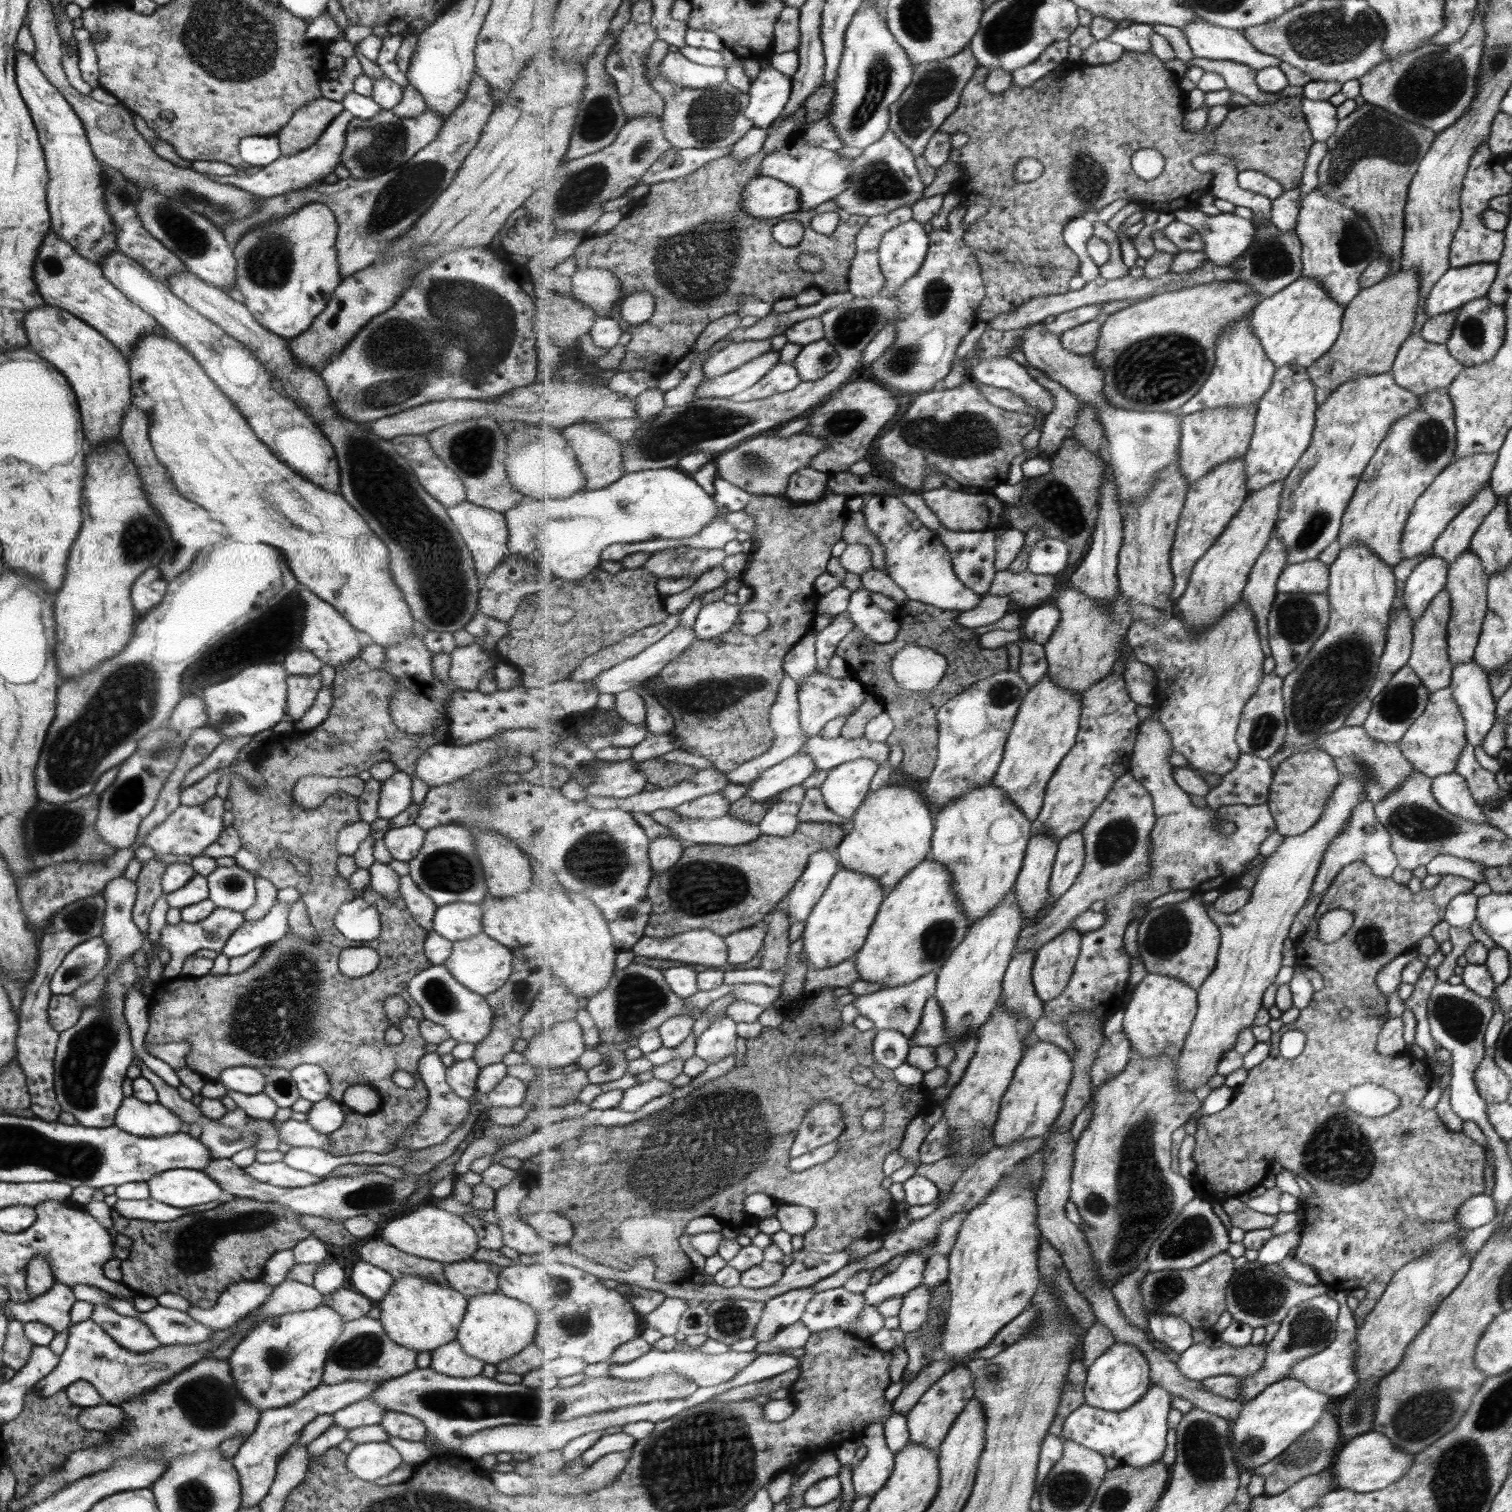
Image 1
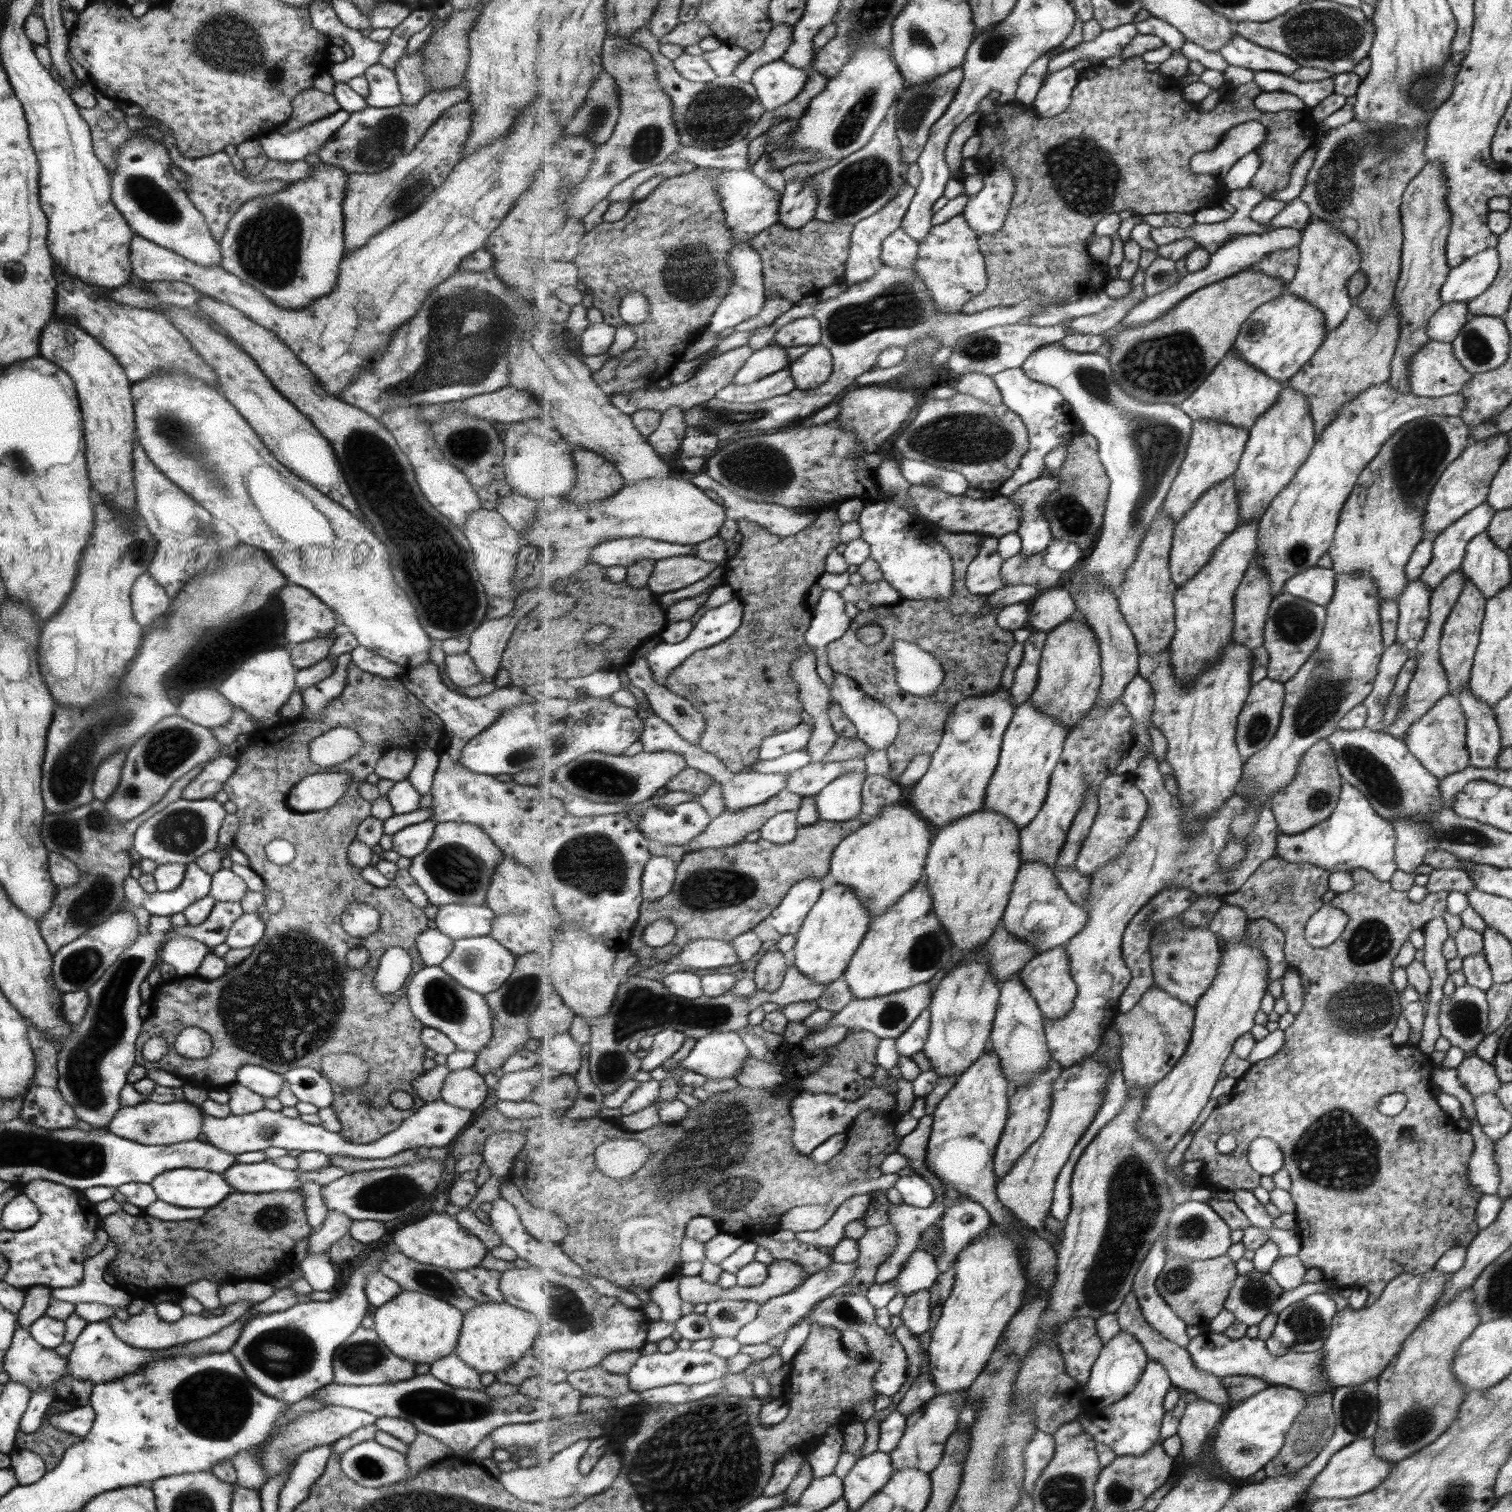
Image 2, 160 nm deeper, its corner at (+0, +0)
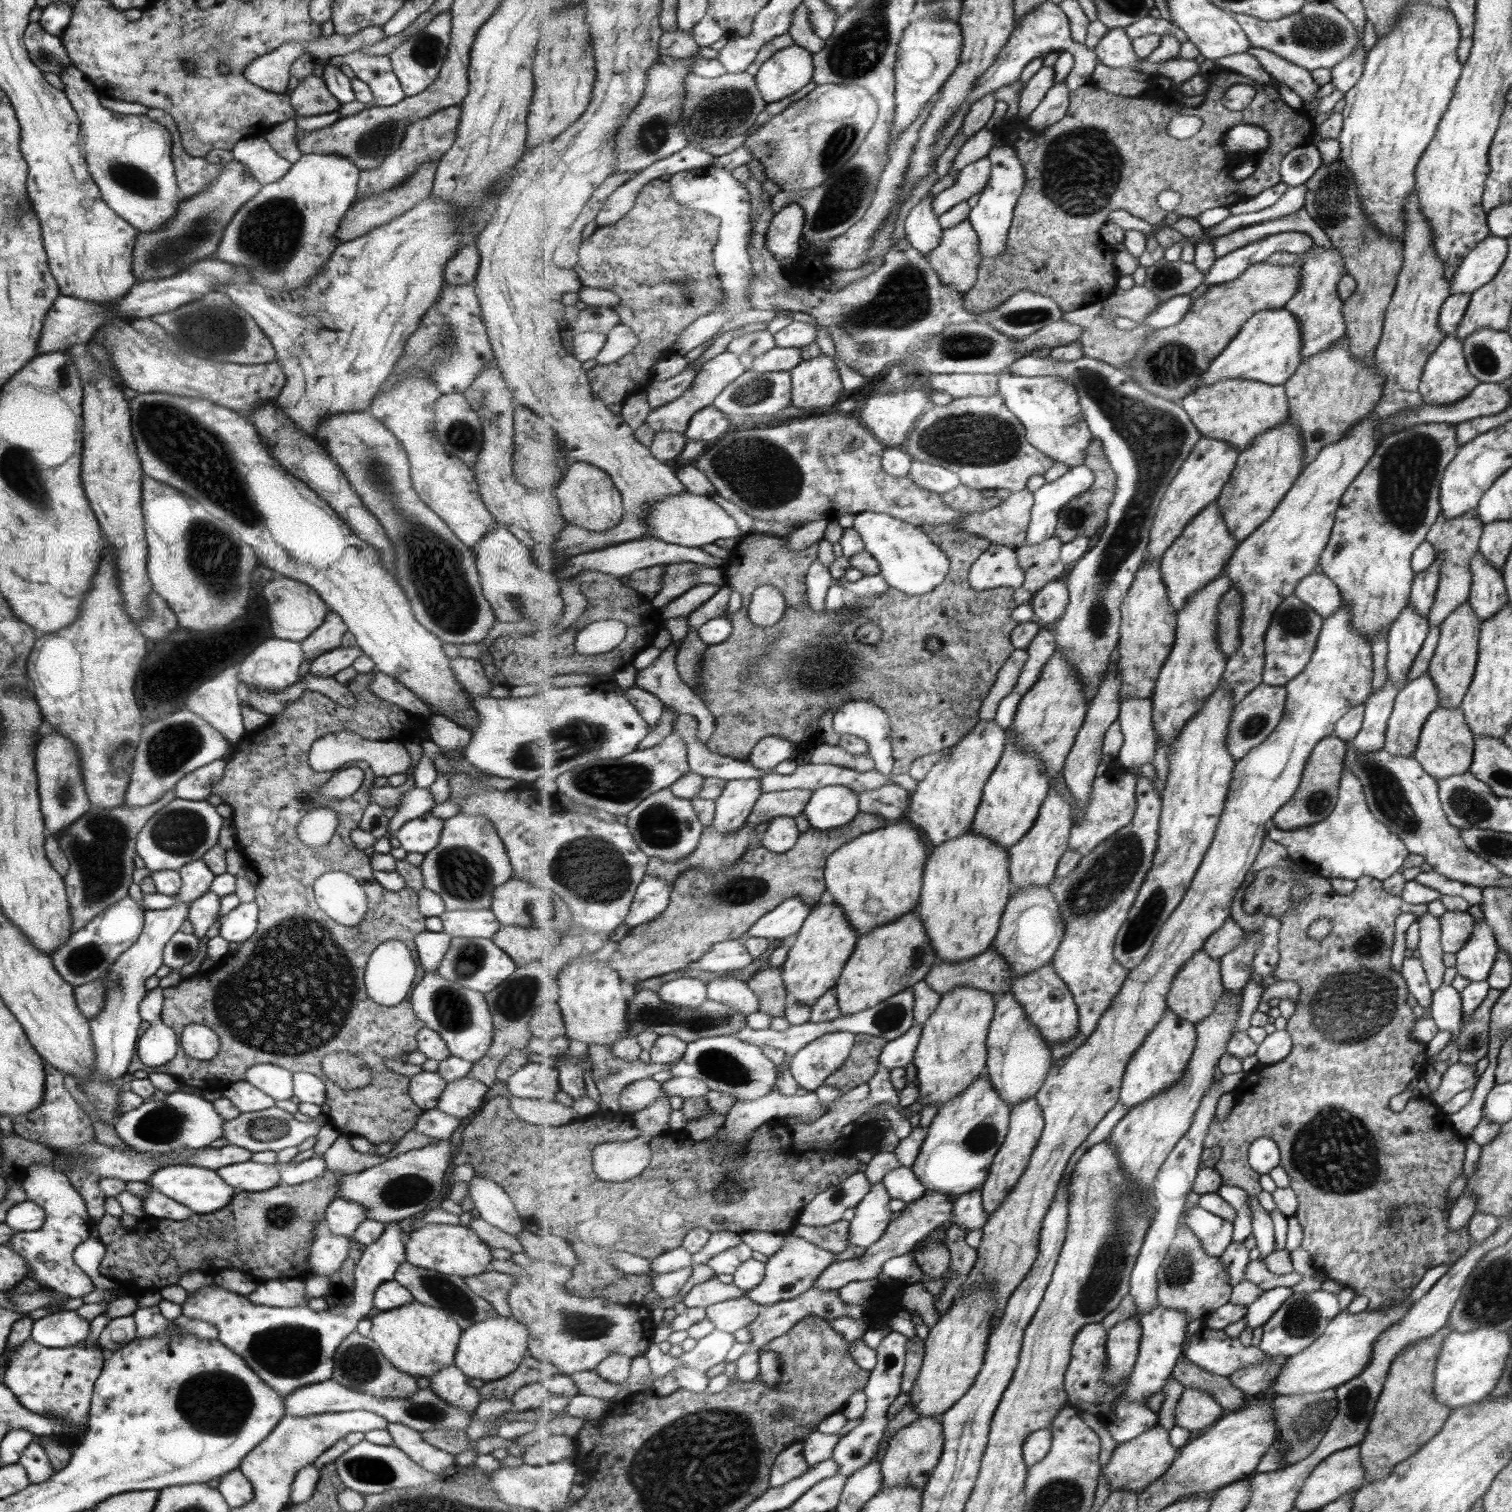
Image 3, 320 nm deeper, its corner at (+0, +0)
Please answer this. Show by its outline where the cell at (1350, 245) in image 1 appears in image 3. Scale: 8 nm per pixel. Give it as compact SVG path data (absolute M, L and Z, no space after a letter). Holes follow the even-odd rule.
M1315 245L1302 258L1302 286L1285 308L1300 322L1303 339L1302 360L1307 362L1312 356L1326 352L1336 340L1344 336L1344 322L1340 311L1343 301L1339 299L1337 284L1346 271L1342 255L1332 246L1327 248Z

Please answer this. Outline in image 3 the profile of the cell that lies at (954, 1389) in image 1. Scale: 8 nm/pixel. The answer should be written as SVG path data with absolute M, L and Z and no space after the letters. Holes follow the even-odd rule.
M941 1415L920 1417L902 1428L888 1443L888 1451L881 1462L884 1486L912 1486L924 1489L944 1451L945 1437Z

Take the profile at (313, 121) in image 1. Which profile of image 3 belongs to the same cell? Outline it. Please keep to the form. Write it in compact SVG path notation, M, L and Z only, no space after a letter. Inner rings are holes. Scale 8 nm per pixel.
M312 74L291 83L289 97L295 118L327 114L336 111L340 105L327 90L322 79Z

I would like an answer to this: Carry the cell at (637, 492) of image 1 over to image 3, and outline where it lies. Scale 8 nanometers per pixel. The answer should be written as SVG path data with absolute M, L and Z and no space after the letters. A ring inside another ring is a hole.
M689 491L656 500L648 508L646 521L654 532L653 536L681 546L702 547L706 544L713 545L715 541L744 536L737 526L737 520L729 516L717 502L711 499L711 496L693 494Z

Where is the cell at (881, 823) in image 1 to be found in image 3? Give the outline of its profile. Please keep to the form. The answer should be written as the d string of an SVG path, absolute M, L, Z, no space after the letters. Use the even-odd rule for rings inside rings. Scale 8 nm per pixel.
M906 818L891 822L883 828L862 834L859 838L848 842L830 854L826 864L826 885L833 903L840 904L847 913L847 919L856 928L859 935L872 932L875 928L889 925L893 921L916 910L922 897L924 872L927 862L927 844L921 838L917 826ZM869 900L879 900L881 910L876 914L867 910Z

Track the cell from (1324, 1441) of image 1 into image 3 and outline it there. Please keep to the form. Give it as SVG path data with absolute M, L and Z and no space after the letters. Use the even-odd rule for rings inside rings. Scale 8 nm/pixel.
M1335 1389L1321 1393L1310 1393L1292 1396L1275 1396L1274 1413L1281 1432L1281 1438L1288 1450L1284 1462L1285 1466L1294 1465L1305 1460L1323 1440L1329 1430L1331 1419L1337 1412L1338 1402L1335 1402Z

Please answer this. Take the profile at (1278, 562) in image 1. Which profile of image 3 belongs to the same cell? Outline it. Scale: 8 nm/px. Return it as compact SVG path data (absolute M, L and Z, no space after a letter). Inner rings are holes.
M1233 586L1219 603L1218 636L1221 651L1231 657L1241 646L1243 593Z

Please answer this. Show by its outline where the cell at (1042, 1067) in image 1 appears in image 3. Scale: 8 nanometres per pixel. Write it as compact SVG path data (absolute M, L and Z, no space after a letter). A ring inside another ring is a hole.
M1036 1097L1012 1107L1010 1112L1010 1133L1006 1137L1002 1149L995 1156L994 1165L990 1168L991 1172L982 1190L983 1207L986 1208L989 1215L1005 1203L1007 1195L1015 1189L1015 1186L1019 1183L1019 1178L1022 1178L1023 1173L1026 1172L1031 1161L1031 1155L1034 1154L1035 1147L1039 1145L1039 1140L1041 1140L1045 1130L1046 1120L1043 1113L1042 1106L1038 1103Z

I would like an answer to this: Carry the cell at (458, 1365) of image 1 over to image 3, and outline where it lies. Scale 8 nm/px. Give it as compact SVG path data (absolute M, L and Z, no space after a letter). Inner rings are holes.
M451 1365L428 1377L429 1386L445 1405L457 1407L463 1412L473 1414L479 1405L477 1388L471 1387L469 1379L455 1366Z

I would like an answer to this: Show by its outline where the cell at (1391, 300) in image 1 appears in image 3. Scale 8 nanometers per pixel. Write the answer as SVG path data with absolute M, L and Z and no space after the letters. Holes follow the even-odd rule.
M1346 336L1321 354L1312 356L1295 371L1286 382L1286 393L1290 402L1290 418L1297 421L1305 439L1306 461L1309 466L1329 446L1345 437L1352 426L1370 414L1382 394L1384 378L1378 373L1374 359L1370 362L1350 358L1349 342Z

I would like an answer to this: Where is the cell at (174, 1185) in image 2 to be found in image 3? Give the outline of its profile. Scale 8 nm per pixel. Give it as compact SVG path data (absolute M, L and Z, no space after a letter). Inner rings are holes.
M172 1165L155 1170L148 1178L148 1184L159 1194L171 1198L175 1203L186 1206L197 1214L211 1214L225 1208L233 1199L233 1188L221 1182L221 1178L213 1172L199 1166Z

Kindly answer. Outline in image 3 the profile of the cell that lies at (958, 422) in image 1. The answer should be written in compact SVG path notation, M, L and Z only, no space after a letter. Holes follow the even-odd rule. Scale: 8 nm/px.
M1001 393L990 397L957 398L947 406L934 404L911 433L905 451L921 462L930 462L949 468L959 475L963 484L981 491L985 489L998 491L1008 489L1011 492L1025 490L1032 476L1044 475L1054 465L1054 458L1027 442L1026 426L1016 414L1009 410Z

